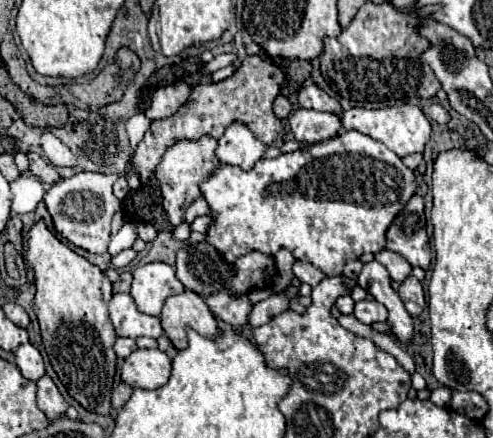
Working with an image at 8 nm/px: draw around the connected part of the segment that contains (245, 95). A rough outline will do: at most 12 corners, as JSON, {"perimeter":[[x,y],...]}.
{"perimeter":[[249,55],[231,77],[195,85],[135,149],[141,181],[175,139],[219,139],[233,121],[283,145],[271,109],[283,71]]}

